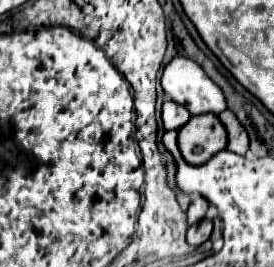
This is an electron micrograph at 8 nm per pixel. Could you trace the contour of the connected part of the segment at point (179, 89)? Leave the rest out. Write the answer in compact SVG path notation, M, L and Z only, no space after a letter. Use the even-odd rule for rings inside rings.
M173 57L165 65L161 85L167 97L179 105L185 105L191 115L219 115L227 109L223 91L207 77L201 65L187 57Z

